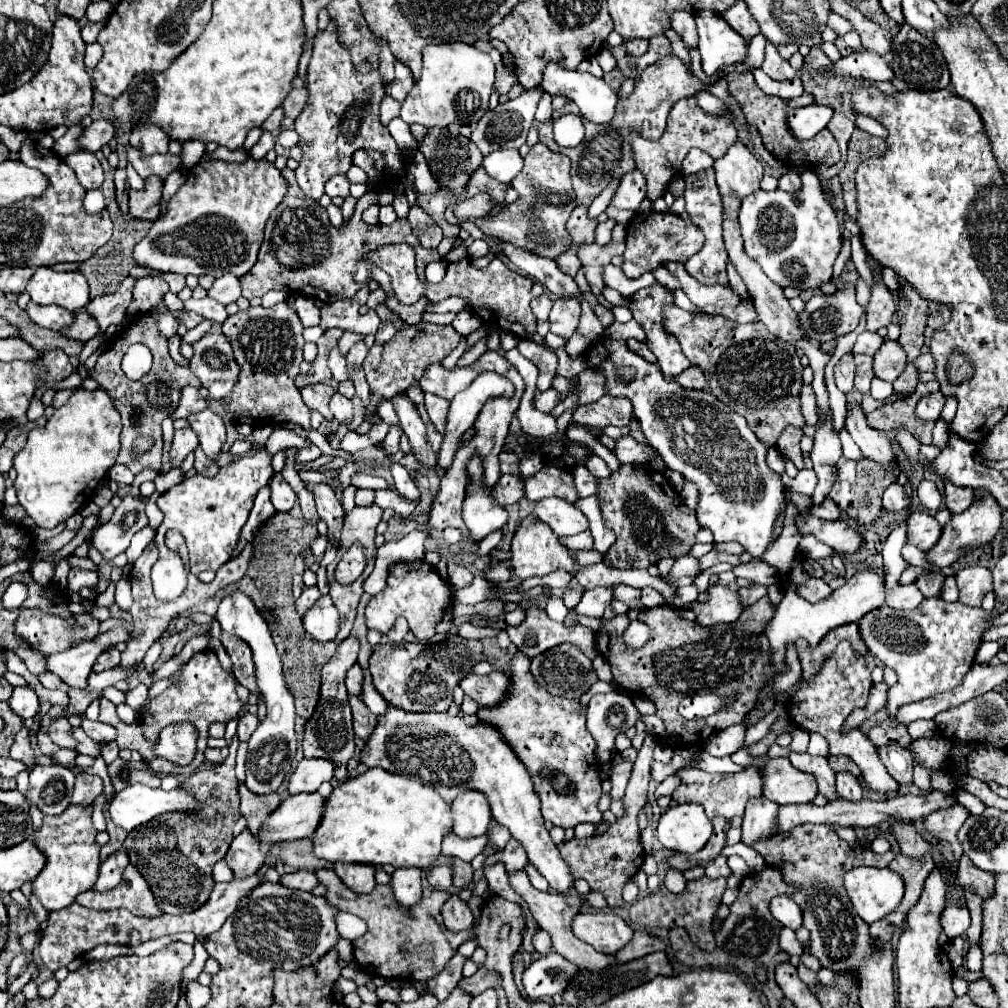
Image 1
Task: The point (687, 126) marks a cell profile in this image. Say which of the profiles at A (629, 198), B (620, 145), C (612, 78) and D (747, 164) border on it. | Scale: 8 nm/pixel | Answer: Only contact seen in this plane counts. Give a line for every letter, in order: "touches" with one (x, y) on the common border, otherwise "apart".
A: touches (644, 179)
B: touches (654, 137)
C: apart
D: touches (726, 150)

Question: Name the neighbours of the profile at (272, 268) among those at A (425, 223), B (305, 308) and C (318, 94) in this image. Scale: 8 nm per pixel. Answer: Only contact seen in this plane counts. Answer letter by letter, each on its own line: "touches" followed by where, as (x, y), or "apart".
A: touches (418, 238)
B: touches (306, 296)
C: touches (301, 189)

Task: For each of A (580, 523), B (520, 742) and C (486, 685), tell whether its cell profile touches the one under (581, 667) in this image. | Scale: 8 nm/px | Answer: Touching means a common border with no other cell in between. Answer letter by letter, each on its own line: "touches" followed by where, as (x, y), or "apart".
A: apart
B: touches (544, 688)
C: apart

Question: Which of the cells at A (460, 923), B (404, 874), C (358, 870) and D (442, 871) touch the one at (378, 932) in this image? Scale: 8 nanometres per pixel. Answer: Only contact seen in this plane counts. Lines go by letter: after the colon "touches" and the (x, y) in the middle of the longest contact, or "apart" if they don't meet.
A: touches (442, 906)
B: touches (398, 902)
C: touches (348, 886)
D: touches (438, 887)

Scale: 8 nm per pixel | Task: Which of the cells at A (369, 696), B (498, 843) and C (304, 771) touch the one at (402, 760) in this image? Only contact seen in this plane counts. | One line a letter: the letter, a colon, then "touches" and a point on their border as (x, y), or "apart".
A: touches (384, 712)
B: touches (507, 829)
C: apart

